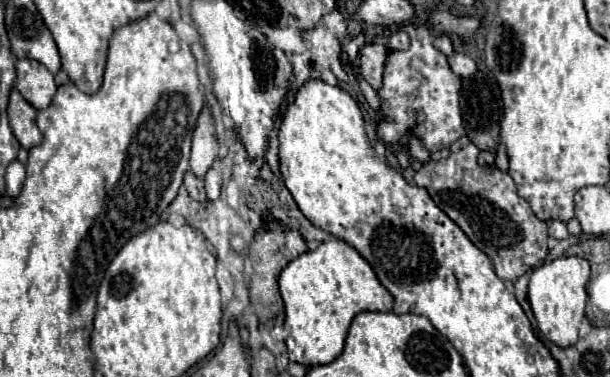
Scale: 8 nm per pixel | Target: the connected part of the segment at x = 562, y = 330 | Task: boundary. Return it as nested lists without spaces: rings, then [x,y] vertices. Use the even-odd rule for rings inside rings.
[[[563,256],[559,260],[545,262],[533,270],[529,280],[527,300],[537,320],[537,330],[547,342],[559,348],[569,348],[577,342],[579,338],[577,332],[585,314],[585,302],[587,302],[587,292],[585,292],[587,280],[589,280],[589,262],[577,256],[573,258]]]

